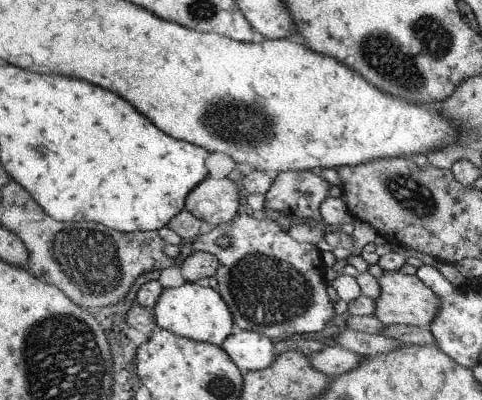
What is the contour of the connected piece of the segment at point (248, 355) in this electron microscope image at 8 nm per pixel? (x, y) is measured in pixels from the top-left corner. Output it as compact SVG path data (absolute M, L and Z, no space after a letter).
M235 330L220 348L236 365L240 374L264 370L274 360L274 345L267 336L254 331Z

